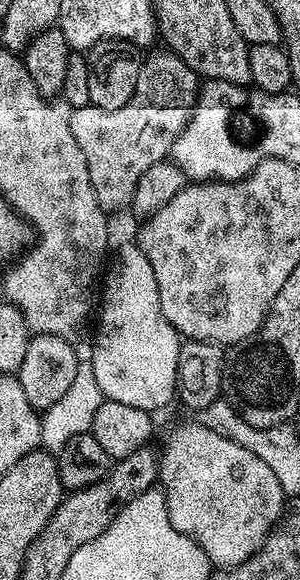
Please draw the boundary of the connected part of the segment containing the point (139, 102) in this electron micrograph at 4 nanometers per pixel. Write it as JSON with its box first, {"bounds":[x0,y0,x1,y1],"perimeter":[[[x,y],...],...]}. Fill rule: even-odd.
{"bounds":[69,51,197,215],"perimeter":[[[172,51],[164,52],[153,53],[149,58],[146,56],[142,60],[135,91],[128,103],[119,107],[119,111],[103,111],[103,107],[87,104],[69,113],[71,135],[75,135],[75,143],[79,143],[83,150],[83,159],[87,159],[87,175],[91,179],[95,199],[106,214],[114,215],[113,213],[119,212],[120,209],[128,210],[132,206],[135,186],[143,176],[143,171],[147,171],[147,167],[155,163],[166,160],[172,154],[175,139],[179,139],[179,135],[187,127],[197,105],[197,72],[187,67],[187,63],[179,59],[179,55]]]}

